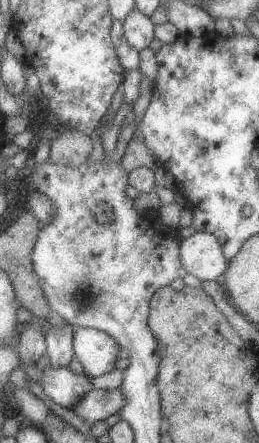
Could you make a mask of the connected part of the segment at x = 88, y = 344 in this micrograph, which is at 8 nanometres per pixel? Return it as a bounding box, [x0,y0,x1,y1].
[74,328,123,378]

